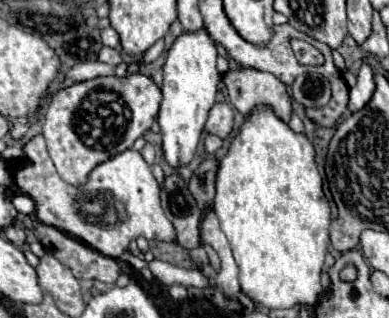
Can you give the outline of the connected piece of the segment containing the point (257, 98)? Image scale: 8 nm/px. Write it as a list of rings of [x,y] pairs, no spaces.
[[[240,67],[224,73],[224,85],[232,105],[242,113],[250,113],[254,105],[270,105],[282,121],[290,121],[292,101],[286,85],[272,73],[252,67]]]

